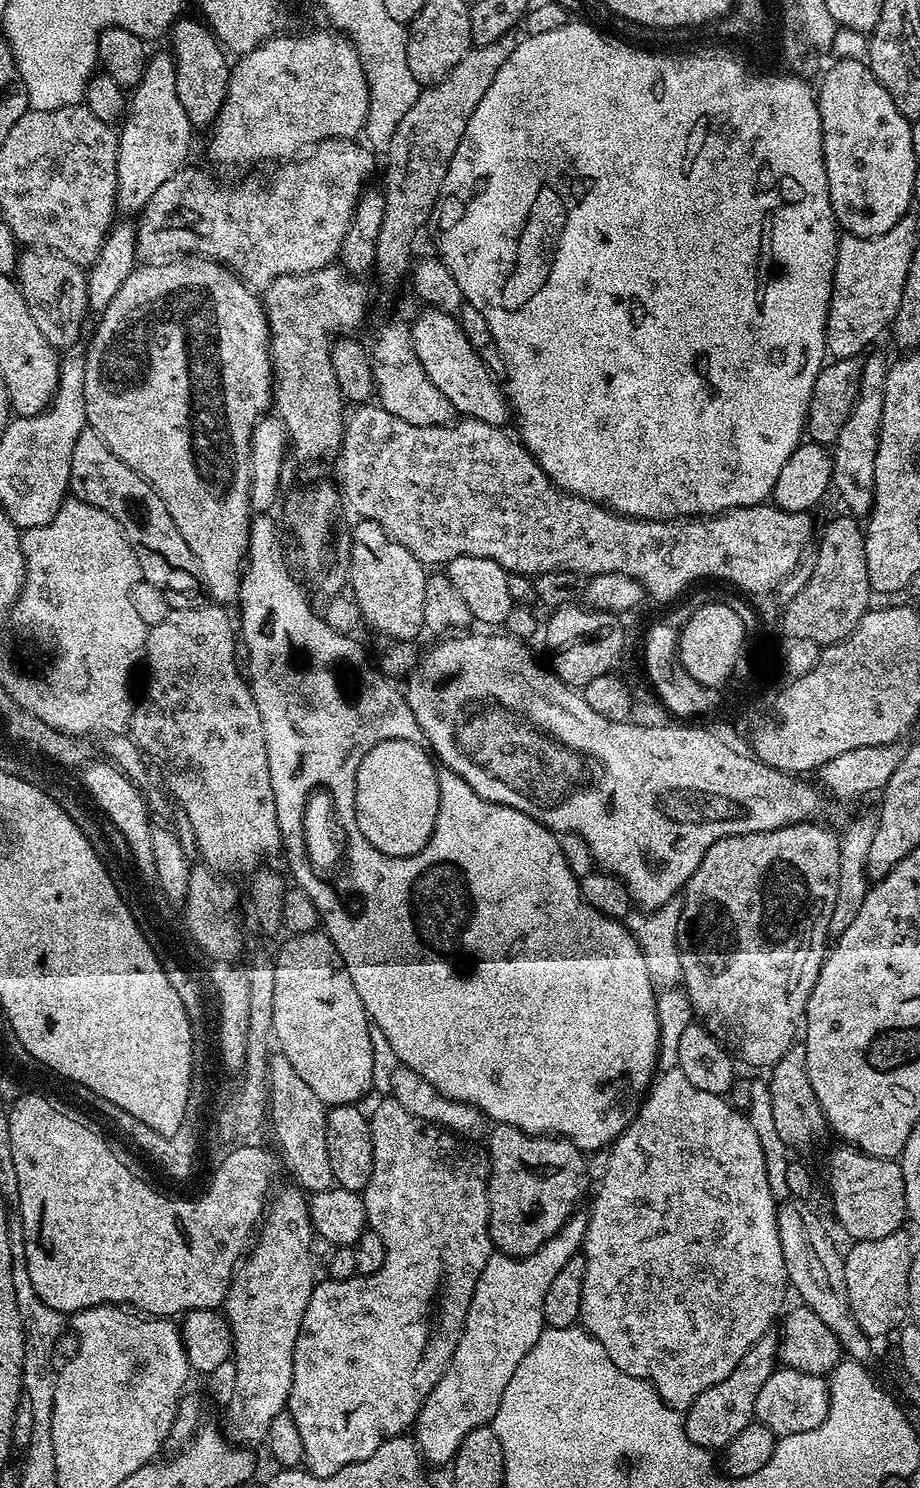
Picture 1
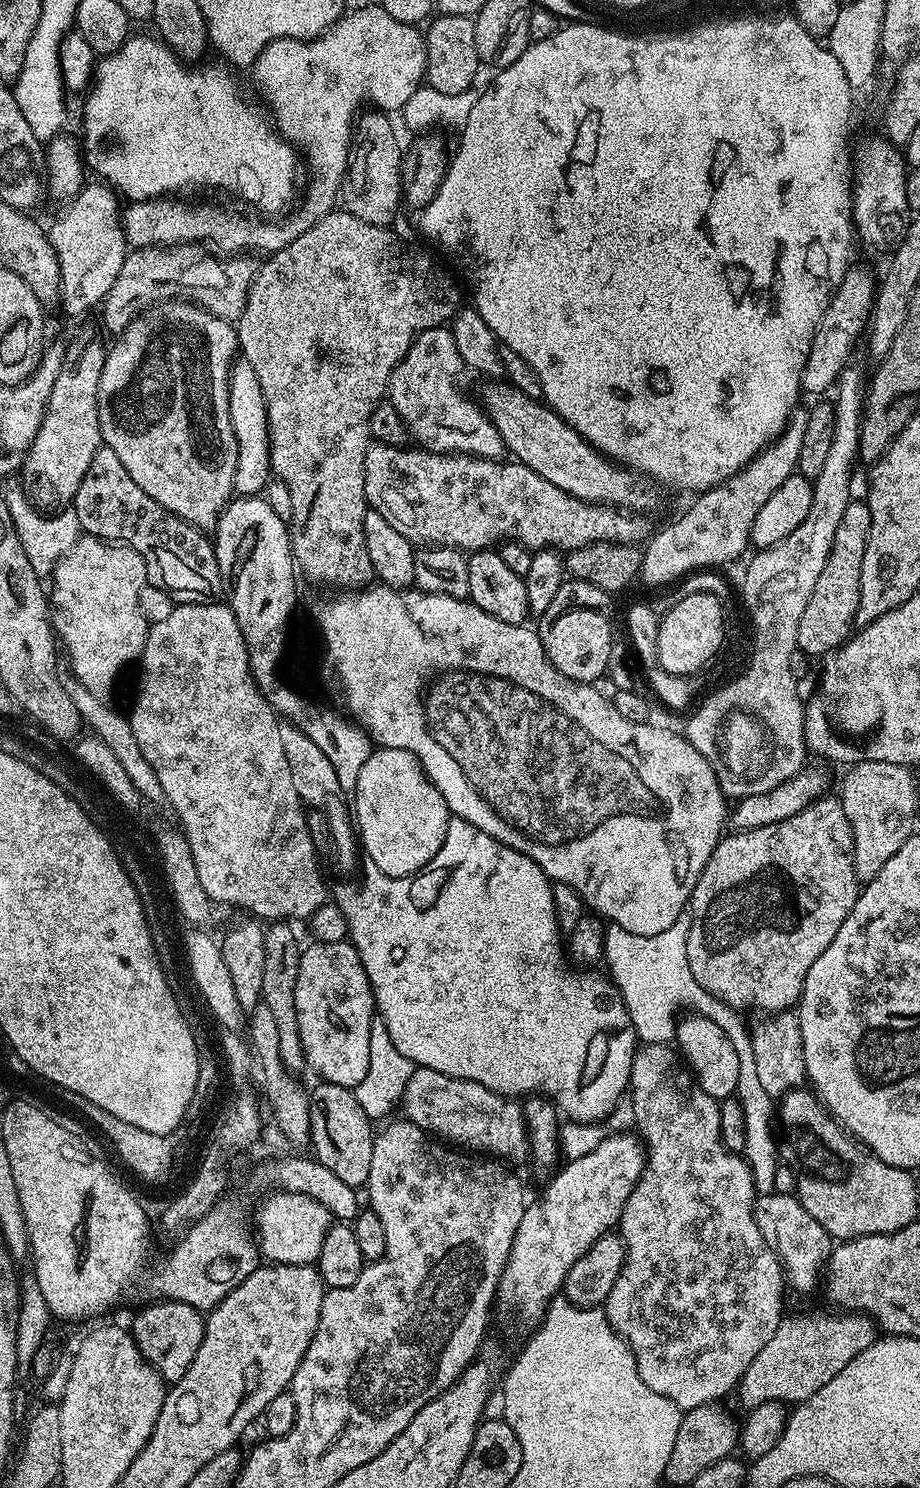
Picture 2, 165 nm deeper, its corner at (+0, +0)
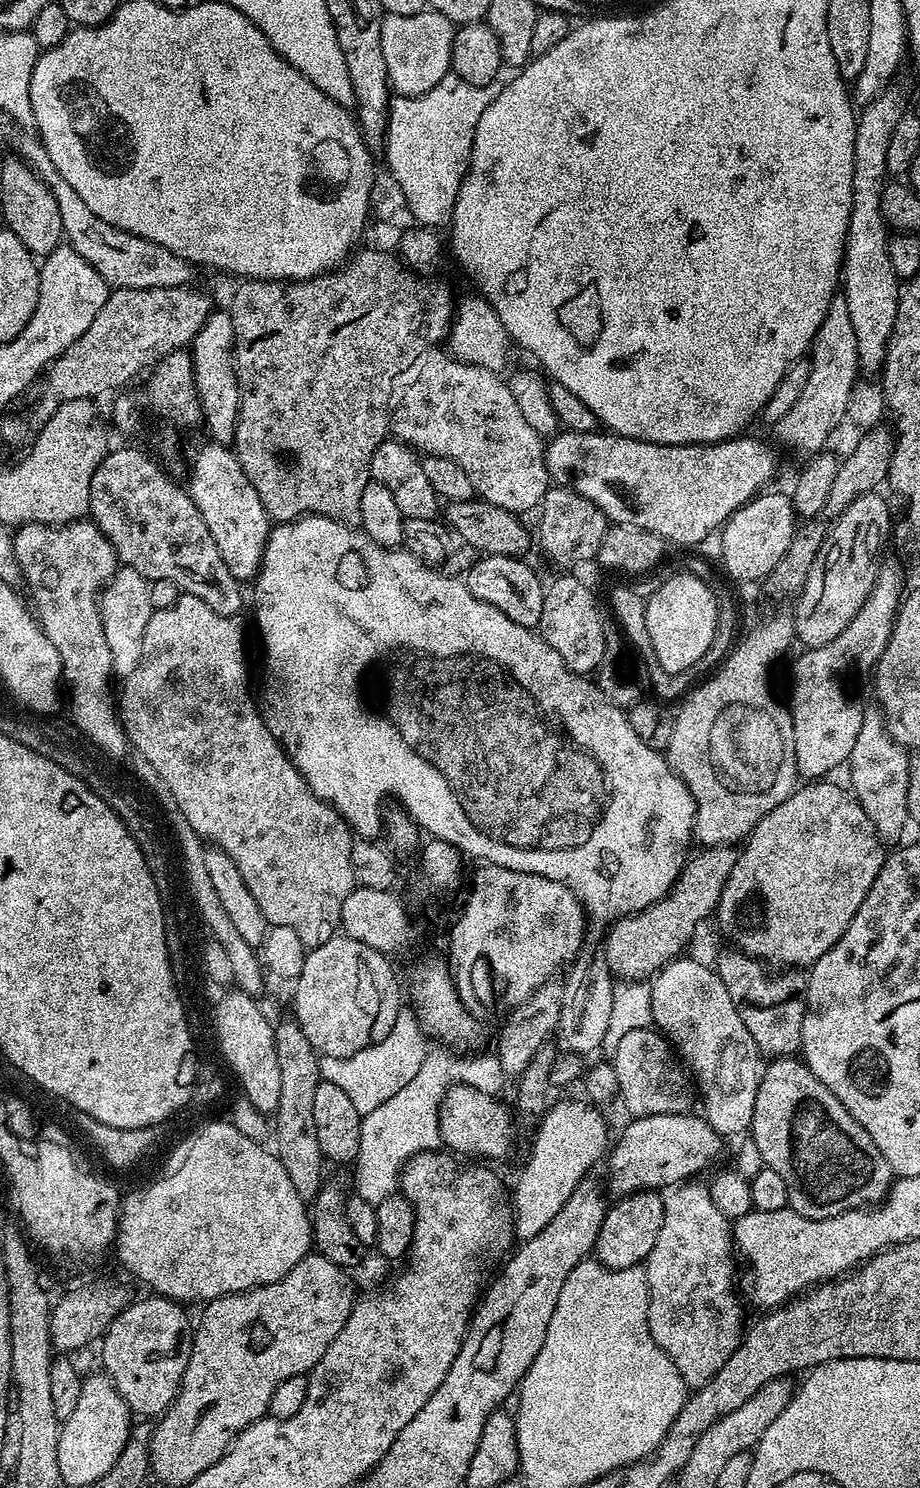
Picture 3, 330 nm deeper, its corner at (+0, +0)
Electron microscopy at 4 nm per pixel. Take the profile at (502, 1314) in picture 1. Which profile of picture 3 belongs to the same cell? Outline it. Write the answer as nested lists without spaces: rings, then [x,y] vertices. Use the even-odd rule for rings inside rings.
[[[683,1112],[682,1114],[654,1114],[653,1116],[638,1116],[629,1119],[629,1124],[625,1126],[624,1133],[620,1136],[620,1141],[611,1145],[610,1151],[607,1153],[606,1161],[608,1160],[608,1184],[606,1180],[606,1188],[609,1193],[613,1192],[613,1197],[619,1198],[621,1196],[629,1196],[631,1192],[639,1192],[641,1190],[668,1190],[673,1186],[679,1185],[681,1182],[691,1181],[716,1155],[720,1152],[720,1144],[722,1144],[722,1137],[715,1130],[708,1125],[707,1120],[700,1114],[689,1114]]]

